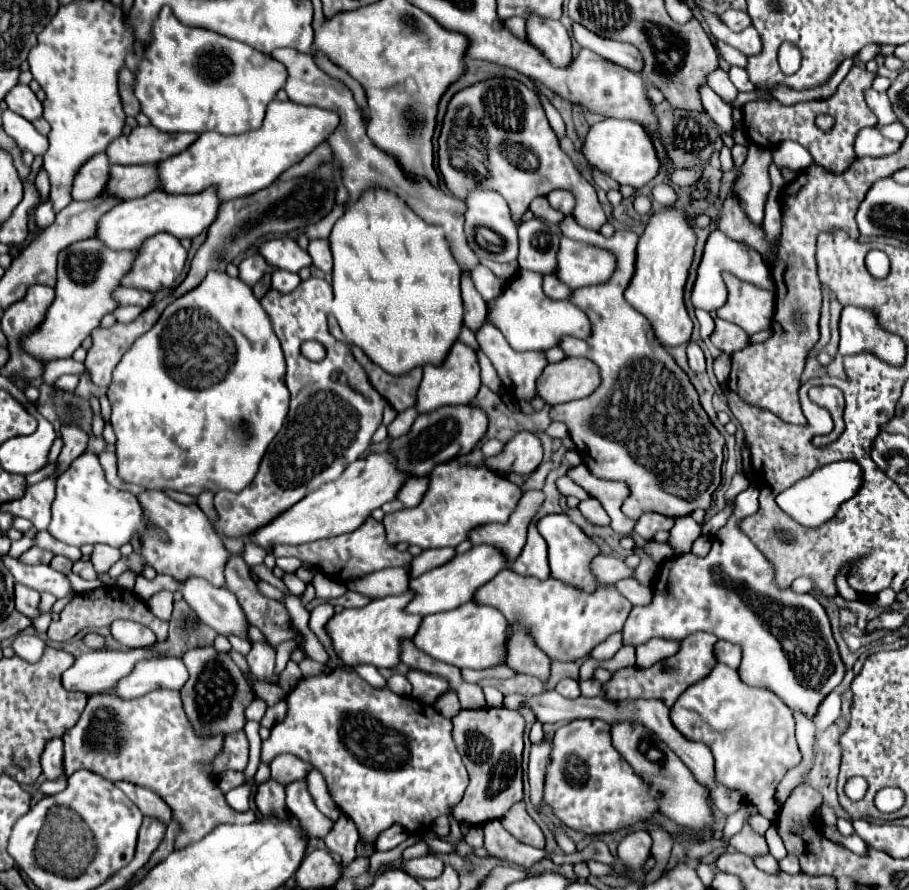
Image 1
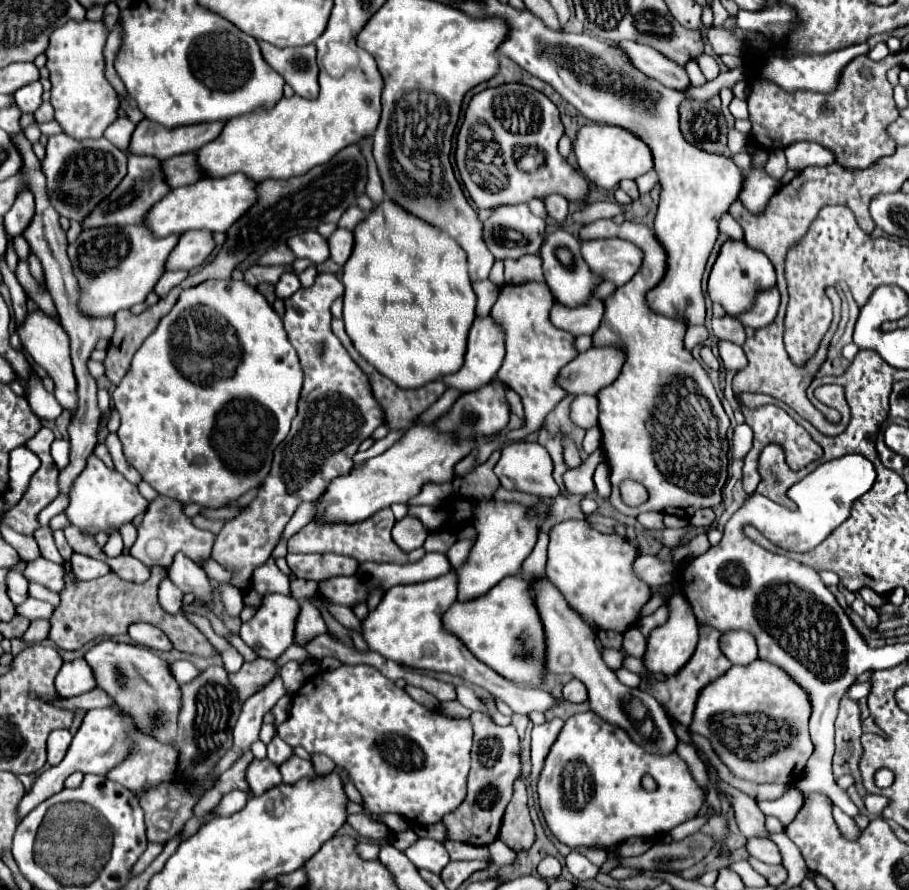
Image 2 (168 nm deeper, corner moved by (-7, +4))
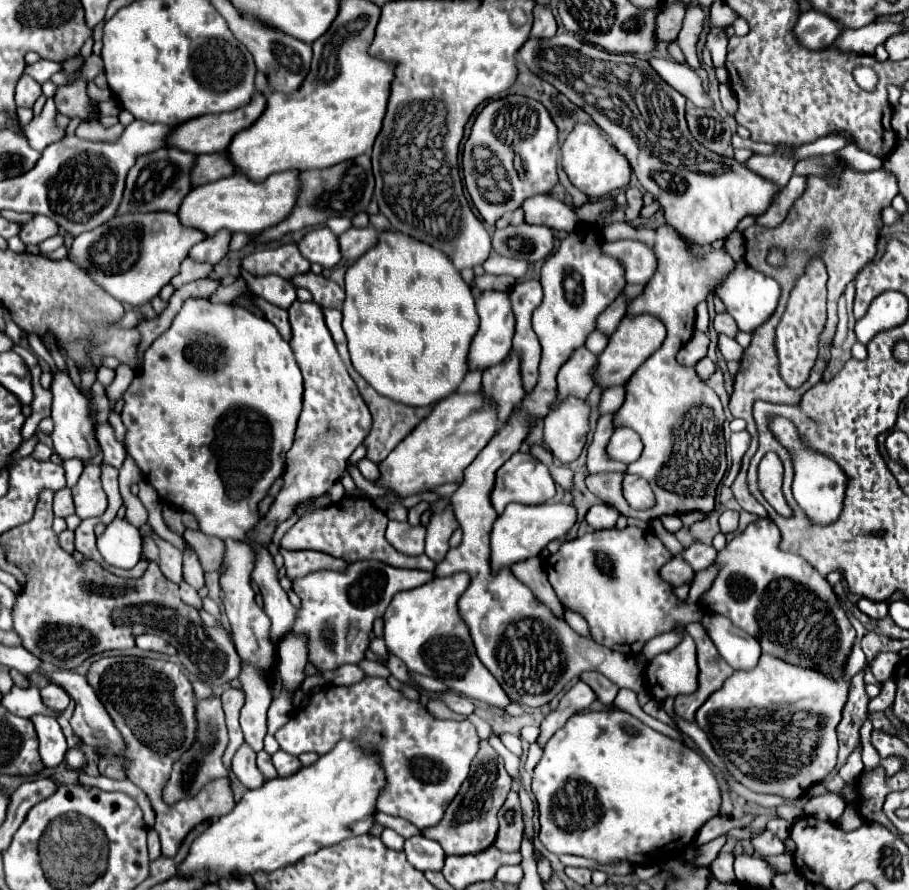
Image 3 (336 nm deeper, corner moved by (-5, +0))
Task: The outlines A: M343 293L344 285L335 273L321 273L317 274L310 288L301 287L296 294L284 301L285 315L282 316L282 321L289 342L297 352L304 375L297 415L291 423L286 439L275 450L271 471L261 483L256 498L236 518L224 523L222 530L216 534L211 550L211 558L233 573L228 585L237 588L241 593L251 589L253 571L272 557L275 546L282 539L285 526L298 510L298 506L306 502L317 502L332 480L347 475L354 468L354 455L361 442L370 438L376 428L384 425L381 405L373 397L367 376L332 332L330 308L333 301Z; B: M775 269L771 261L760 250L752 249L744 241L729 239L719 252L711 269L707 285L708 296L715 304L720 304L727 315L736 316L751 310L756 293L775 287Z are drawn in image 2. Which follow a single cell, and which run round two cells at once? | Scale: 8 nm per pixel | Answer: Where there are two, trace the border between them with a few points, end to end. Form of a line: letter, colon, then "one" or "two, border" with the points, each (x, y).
A: one
B: one

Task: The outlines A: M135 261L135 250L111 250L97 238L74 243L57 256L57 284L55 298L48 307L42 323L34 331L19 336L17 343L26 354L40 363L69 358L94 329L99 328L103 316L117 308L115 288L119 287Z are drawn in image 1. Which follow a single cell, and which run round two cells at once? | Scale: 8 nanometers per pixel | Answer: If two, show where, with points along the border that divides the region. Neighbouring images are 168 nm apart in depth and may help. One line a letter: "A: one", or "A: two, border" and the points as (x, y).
A: one

